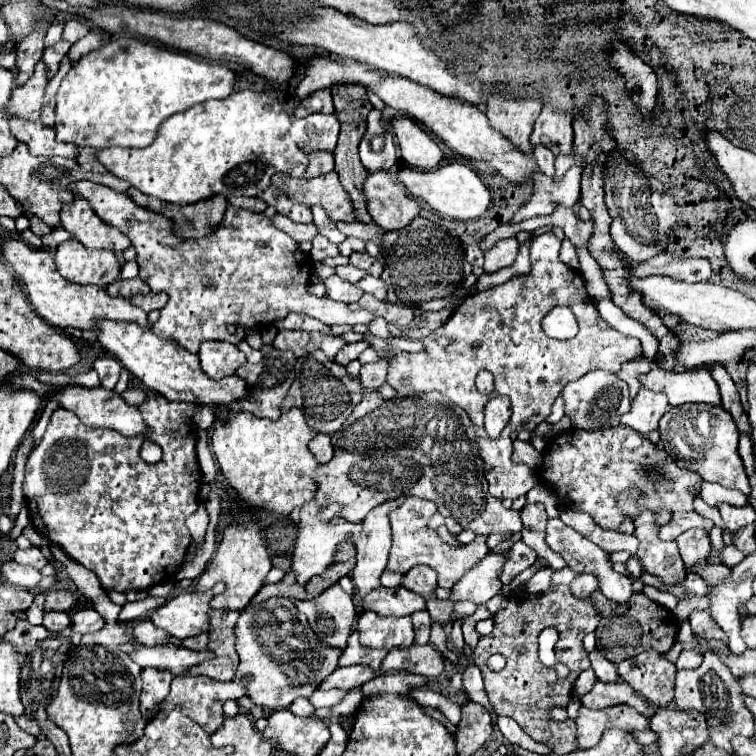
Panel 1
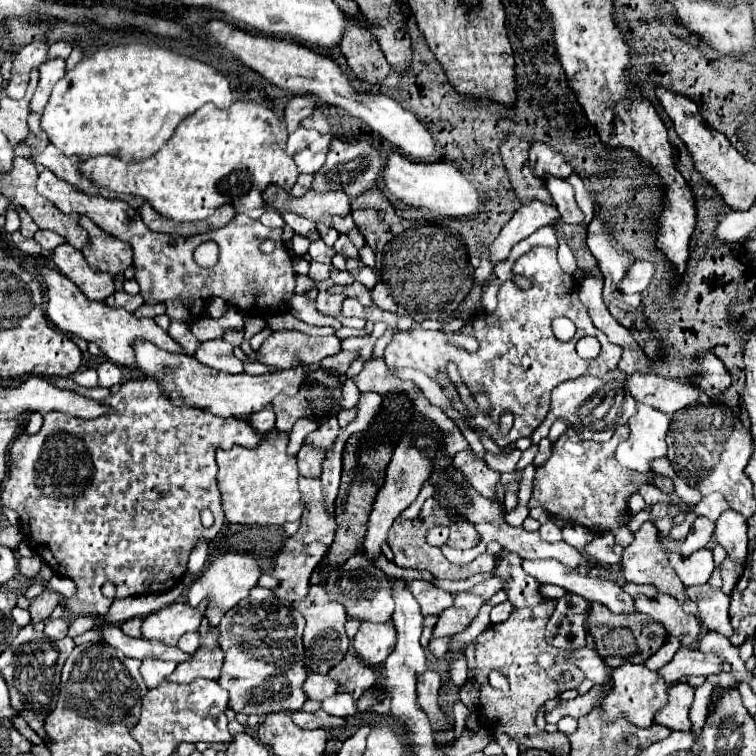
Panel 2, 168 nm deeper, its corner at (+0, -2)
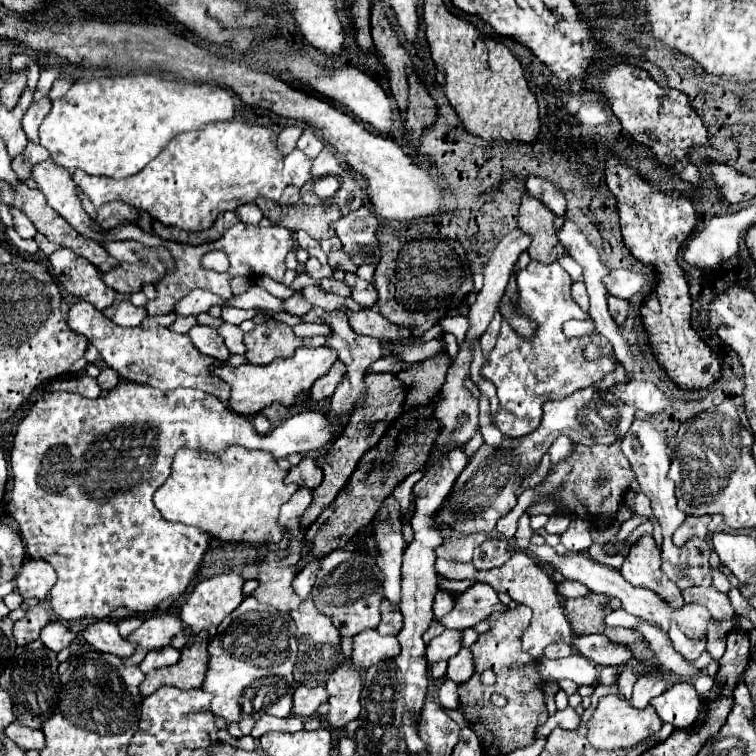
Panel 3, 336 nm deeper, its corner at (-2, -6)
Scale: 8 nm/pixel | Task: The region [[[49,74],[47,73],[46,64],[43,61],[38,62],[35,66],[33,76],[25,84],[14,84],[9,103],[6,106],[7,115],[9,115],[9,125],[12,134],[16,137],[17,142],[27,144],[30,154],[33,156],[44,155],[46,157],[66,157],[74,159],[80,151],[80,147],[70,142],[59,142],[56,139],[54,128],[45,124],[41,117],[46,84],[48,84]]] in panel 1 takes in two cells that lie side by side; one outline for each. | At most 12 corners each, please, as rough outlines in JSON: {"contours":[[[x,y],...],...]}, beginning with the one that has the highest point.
{"contours":[[[40,61],[14,84],[7,115],[41,119],[48,76]],[[9,117],[17,142],[33,156],[74,159],[80,147],[59,142],[43,119]]]}

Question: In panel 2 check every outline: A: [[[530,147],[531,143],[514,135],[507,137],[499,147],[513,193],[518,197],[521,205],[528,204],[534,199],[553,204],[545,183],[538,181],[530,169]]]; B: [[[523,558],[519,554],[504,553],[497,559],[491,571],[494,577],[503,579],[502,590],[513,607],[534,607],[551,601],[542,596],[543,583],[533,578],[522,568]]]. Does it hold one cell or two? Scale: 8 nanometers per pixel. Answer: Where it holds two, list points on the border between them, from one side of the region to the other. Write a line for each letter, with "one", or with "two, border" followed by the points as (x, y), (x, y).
A: one
B: one

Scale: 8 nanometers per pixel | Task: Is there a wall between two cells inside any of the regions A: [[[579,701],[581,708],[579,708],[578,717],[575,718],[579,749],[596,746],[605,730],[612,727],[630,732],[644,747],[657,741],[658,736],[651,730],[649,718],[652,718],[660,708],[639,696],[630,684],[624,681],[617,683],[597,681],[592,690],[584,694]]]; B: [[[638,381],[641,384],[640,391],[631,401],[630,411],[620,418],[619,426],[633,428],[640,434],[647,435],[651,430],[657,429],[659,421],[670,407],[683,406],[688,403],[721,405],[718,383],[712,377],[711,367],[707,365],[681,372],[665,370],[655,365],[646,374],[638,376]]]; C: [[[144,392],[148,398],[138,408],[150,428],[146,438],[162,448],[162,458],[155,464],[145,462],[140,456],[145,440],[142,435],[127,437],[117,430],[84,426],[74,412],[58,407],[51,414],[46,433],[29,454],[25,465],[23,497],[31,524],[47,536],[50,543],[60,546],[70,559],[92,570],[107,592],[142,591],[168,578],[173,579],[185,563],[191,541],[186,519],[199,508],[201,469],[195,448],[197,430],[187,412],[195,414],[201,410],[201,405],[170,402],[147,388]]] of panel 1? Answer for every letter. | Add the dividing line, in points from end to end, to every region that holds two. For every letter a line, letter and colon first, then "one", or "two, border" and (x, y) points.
A: two, border (581, 706), (600, 708), (625, 703), (648, 719)
B: two, border (641, 387), (660, 391), (667, 398), (670, 406)
C: one

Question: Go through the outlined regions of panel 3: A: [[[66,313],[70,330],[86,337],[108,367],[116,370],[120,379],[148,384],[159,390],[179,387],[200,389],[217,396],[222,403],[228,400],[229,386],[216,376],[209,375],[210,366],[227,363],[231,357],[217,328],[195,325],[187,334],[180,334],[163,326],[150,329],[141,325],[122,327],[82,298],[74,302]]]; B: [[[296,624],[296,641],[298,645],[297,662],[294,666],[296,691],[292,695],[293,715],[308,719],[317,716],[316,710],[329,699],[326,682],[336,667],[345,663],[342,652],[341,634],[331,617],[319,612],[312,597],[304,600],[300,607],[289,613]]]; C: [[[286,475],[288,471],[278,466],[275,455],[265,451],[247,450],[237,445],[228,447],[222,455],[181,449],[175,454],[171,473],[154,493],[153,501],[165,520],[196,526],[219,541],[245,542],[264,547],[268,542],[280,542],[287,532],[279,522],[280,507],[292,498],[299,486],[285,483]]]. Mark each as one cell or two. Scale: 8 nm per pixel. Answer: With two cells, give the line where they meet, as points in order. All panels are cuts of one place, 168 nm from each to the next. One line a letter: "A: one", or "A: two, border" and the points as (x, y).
A: two, border (187, 333), (191, 343), (202, 354), (208, 355), (218, 362)
B: two, border (297, 685), (311, 686), (324, 686)
C: one

